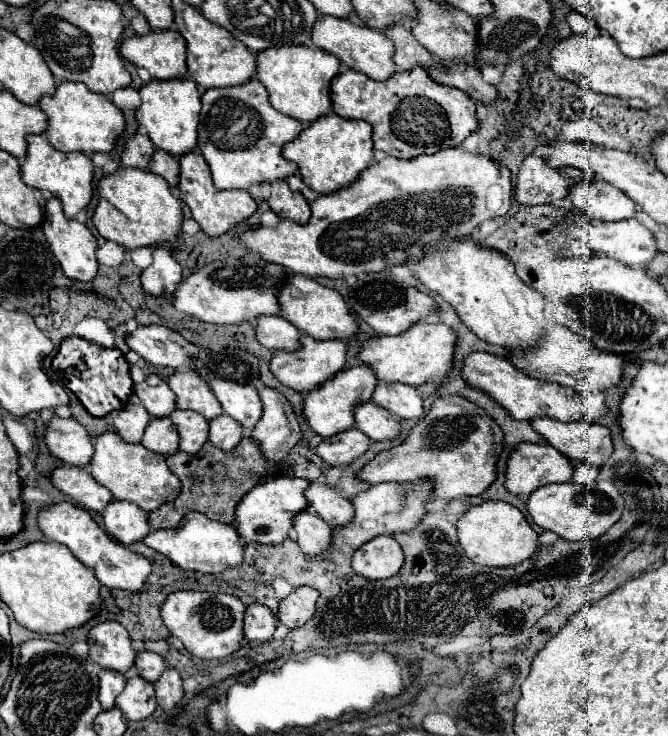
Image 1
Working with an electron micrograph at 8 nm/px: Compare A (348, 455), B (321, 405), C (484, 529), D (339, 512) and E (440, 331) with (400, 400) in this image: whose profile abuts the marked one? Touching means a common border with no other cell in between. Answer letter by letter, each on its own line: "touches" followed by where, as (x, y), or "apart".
A: apart
B: touches (373, 392)
C: apart
D: apart
E: touches (399, 382)

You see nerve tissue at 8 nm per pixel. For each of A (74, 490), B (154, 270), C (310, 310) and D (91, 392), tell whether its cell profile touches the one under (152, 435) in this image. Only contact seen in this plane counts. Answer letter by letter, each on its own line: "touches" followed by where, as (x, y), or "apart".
A: apart
B: apart
C: apart
D: apart

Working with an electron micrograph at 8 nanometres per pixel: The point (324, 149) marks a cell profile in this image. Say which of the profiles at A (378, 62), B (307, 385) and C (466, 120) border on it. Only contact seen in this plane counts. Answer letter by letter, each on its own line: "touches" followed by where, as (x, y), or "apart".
A: apart
B: apart
C: touches (362, 120)

